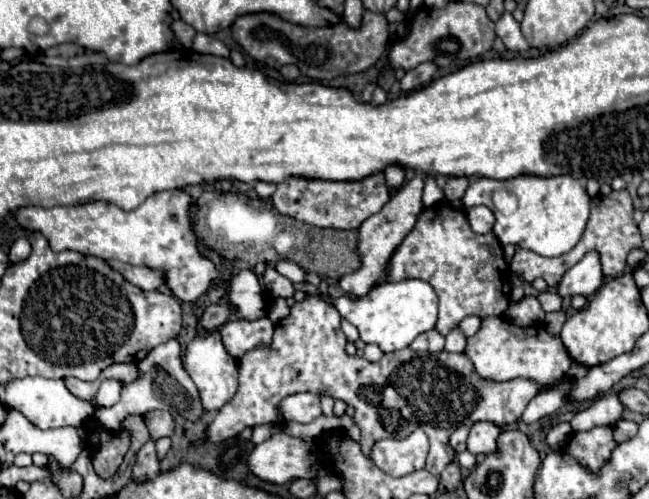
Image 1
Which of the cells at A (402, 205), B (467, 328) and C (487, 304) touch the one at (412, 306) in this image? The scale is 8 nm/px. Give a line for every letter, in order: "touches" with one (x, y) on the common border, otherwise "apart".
A: touches (367, 293)
B: apart
C: touches (429, 284)

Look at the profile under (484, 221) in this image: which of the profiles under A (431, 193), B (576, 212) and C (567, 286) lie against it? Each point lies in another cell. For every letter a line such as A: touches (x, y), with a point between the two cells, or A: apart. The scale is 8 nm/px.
A: apart
B: touches (489, 210)
C: apart

